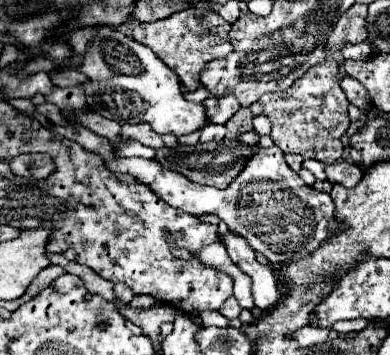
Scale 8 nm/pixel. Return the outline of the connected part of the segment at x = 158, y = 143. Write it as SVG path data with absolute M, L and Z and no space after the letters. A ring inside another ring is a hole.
M125 123L121 127L121 135L123 137L129 137L129 139L135 139L147 147L153 147L153 149L173 149L179 145L177 137L175 135L159 135L159 133L153 133L151 125L145 125L145 123L137 123L137 125L129 125Z

